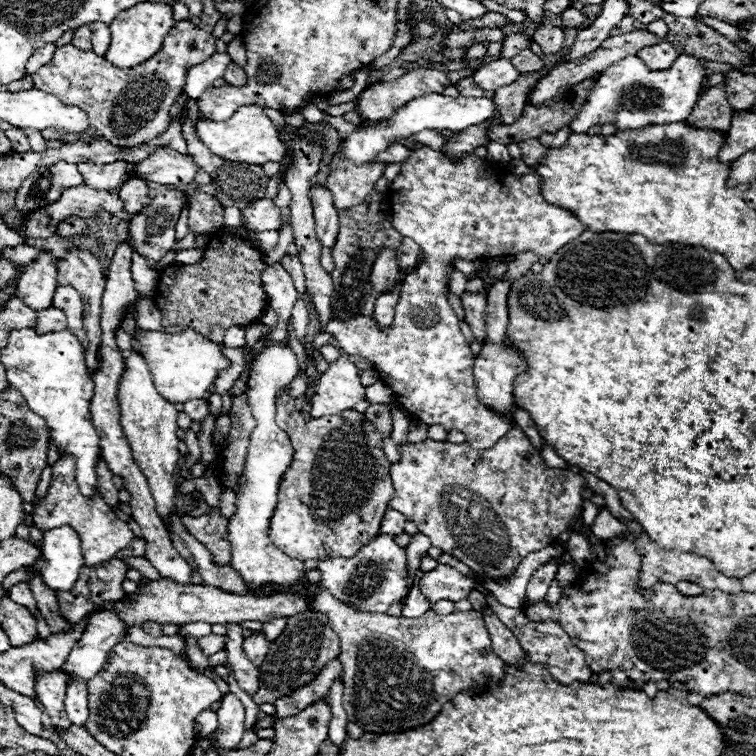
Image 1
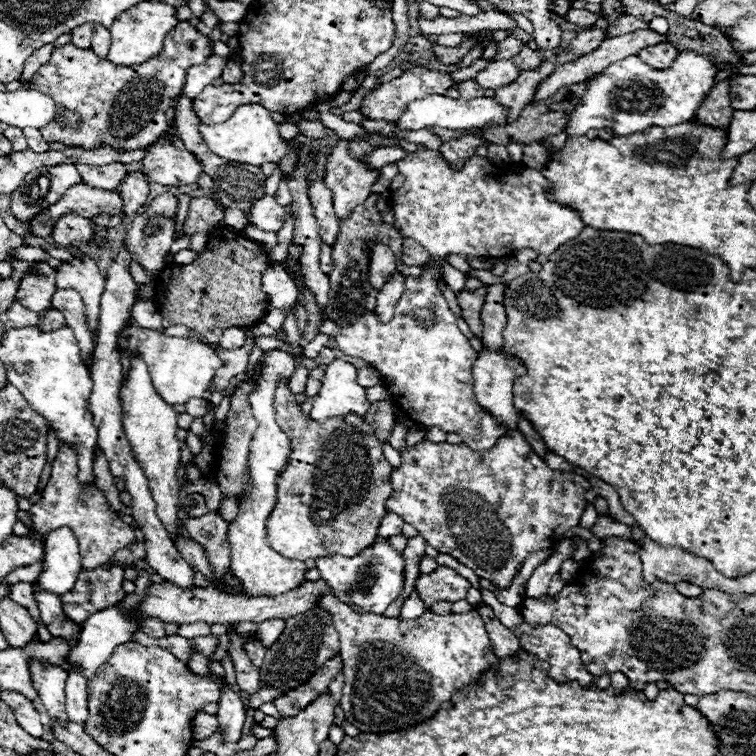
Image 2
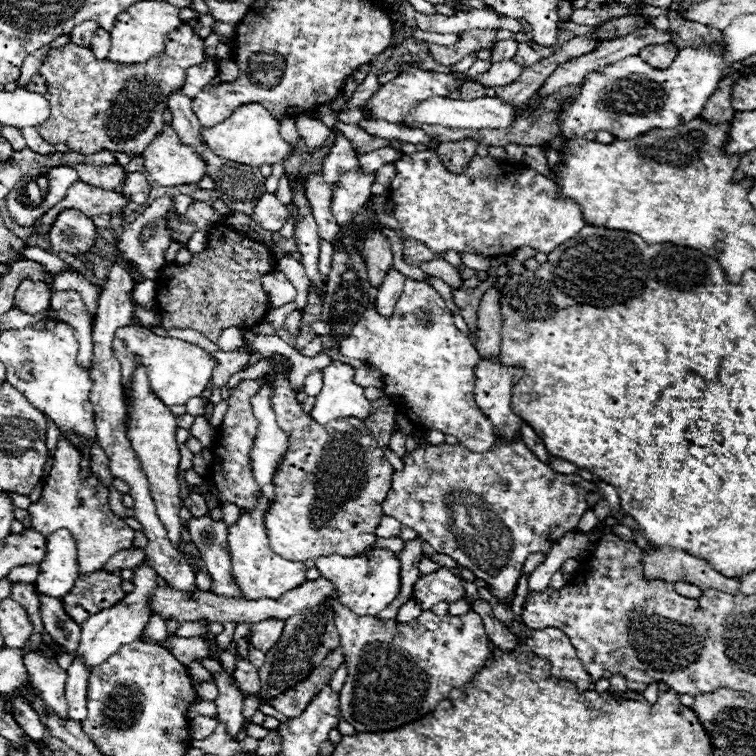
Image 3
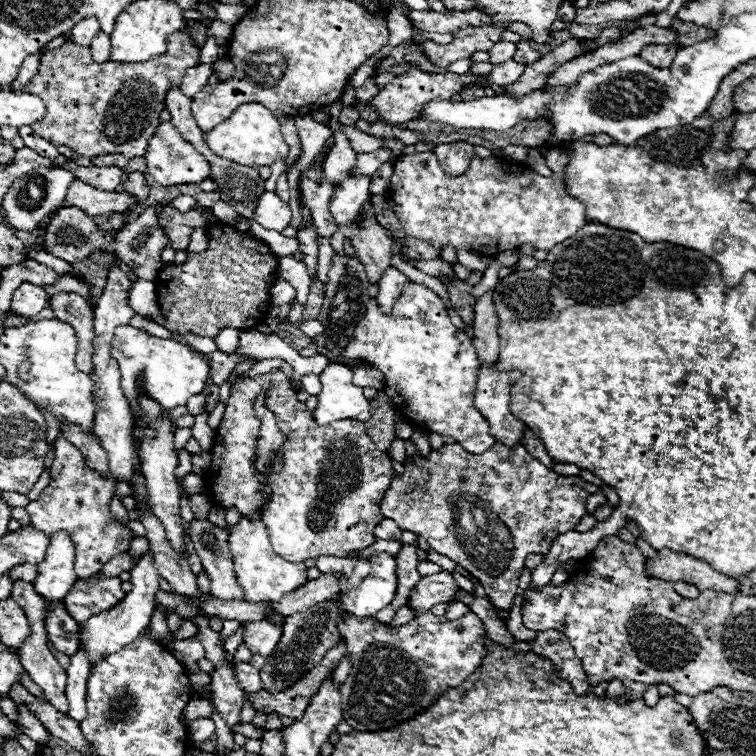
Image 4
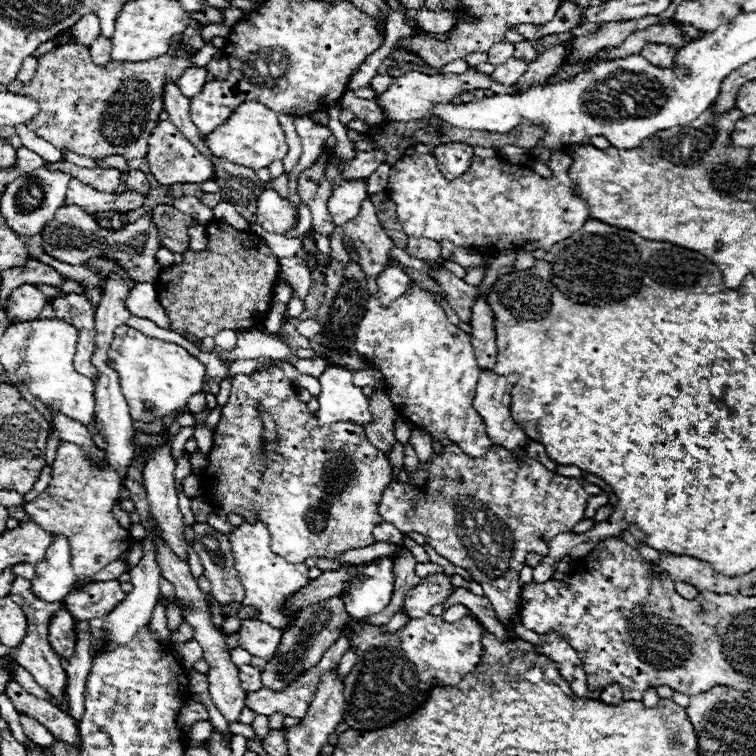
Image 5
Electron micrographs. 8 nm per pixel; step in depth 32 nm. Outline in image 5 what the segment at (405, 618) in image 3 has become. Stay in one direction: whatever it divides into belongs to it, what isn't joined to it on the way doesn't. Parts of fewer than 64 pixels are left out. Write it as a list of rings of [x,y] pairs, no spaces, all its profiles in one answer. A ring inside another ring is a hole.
[[[398,612],[386,626],[382,626],[382,632],[386,632],[386,634],[394,634],[396,630],[400,630],[400,628],[406,626],[406,624],[408,624],[406,614],[404,614],[404,612]]]

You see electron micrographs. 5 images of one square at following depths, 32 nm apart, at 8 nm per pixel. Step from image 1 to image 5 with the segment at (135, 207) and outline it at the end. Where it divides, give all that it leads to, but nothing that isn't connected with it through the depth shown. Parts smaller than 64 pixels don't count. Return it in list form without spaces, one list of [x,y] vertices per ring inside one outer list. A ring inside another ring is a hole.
[[[130,170],[130,172],[126,174],[124,186],[126,186],[126,190],[136,190],[136,192],[140,192],[140,194],[148,194],[148,190],[150,190],[150,184],[148,184],[146,174],[140,172],[140,170]]]

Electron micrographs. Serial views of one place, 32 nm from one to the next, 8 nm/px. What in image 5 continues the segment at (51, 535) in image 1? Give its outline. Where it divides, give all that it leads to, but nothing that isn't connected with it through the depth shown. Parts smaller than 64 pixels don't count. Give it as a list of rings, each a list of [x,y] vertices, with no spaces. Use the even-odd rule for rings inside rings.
[[[56,536],[48,546],[44,562],[36,564],[36,574],[30,580],[32,592],[44,602],[60,602],[74,586],[76,574],[70,566],[70,546],[64,536]]]

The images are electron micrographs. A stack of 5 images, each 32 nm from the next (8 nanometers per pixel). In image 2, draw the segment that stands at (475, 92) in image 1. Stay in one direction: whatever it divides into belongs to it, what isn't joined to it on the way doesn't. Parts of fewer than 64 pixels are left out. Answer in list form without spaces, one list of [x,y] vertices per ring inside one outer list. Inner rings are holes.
[[[474,80],[460,82],[458,92],[460,92],[462,98],[480,98],[480,96],[484,96],[484,88],[480,84],[476,84]]]

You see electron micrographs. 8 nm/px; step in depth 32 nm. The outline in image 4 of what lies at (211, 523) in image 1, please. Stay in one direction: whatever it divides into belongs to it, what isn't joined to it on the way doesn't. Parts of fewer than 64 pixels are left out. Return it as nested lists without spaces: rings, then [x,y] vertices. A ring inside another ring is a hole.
[[[194,520],[190,524],[190,532],[190,540],[202,560],[204,574],[212,582],[210,594],[220,600],[244,600],[244,590],[234,574],[228,532],[212,526],[208,520]]]

